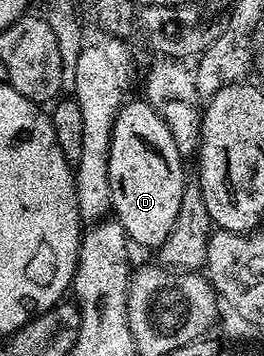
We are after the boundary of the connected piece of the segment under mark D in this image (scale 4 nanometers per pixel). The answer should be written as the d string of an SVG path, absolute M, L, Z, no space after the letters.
M146 98L124 102L116 113L109 141L108 179L110 210L132 244L158 249L170 236L185 186L184 158L173 145L173 133Z

